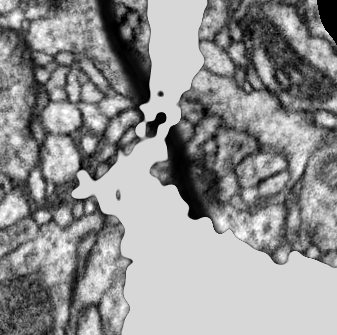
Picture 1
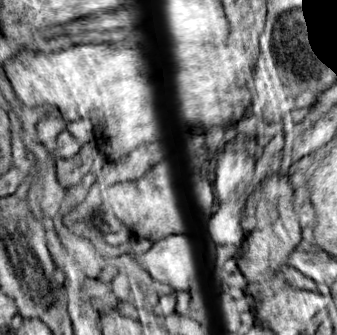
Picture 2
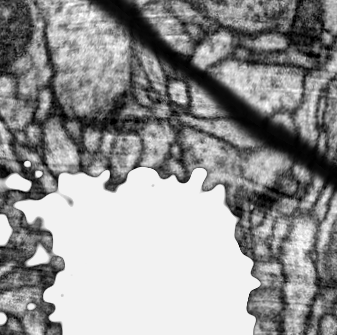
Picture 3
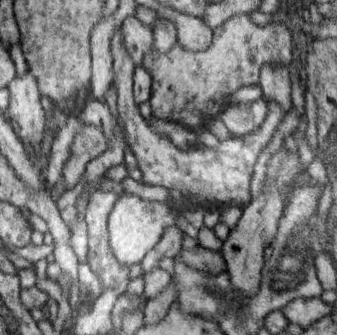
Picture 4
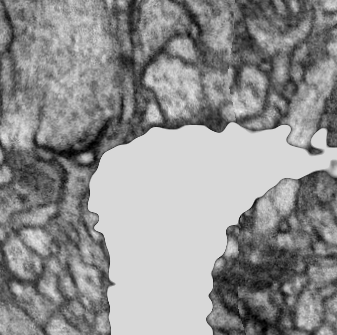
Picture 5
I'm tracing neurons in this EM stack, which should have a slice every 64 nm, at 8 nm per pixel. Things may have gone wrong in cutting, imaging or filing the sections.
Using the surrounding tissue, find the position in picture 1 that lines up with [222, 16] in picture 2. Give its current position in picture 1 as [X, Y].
[109, 332]

